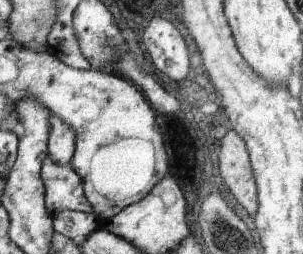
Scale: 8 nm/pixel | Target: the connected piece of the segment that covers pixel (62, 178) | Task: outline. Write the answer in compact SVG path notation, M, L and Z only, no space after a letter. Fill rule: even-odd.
M47 158L41 167L44 180L44 203L52 217L71 209L82 213L93 213L89 201L83 195L81 177L70 165L57 165Z

